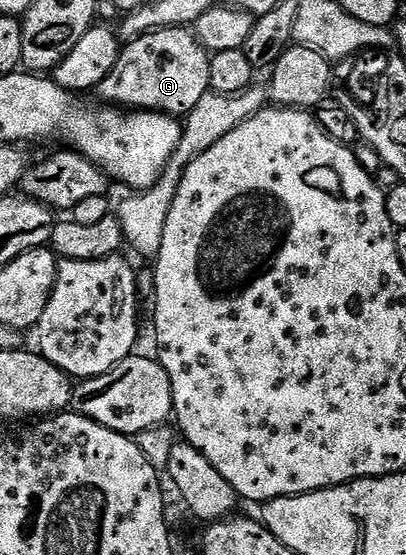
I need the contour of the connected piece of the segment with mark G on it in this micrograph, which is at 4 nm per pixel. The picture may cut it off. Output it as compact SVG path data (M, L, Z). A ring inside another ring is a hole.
M188 26L154 29L122 46L115 69L95 88L95 95L101 98L98 100L122 109L161 111L165 115L184 117L199 105L199 97L211 89L210 58L210 52Z

